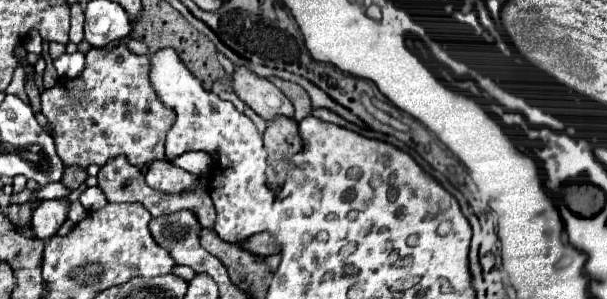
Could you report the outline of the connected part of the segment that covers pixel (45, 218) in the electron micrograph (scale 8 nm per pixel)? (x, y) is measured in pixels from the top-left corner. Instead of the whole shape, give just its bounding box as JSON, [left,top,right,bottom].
[32,200,70,240]

